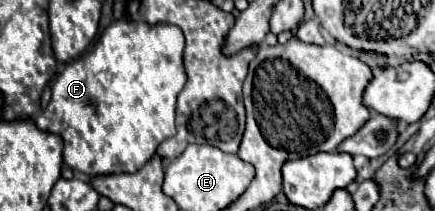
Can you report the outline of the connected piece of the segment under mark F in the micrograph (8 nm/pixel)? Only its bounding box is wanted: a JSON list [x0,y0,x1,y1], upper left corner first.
[36,20,186,176]

